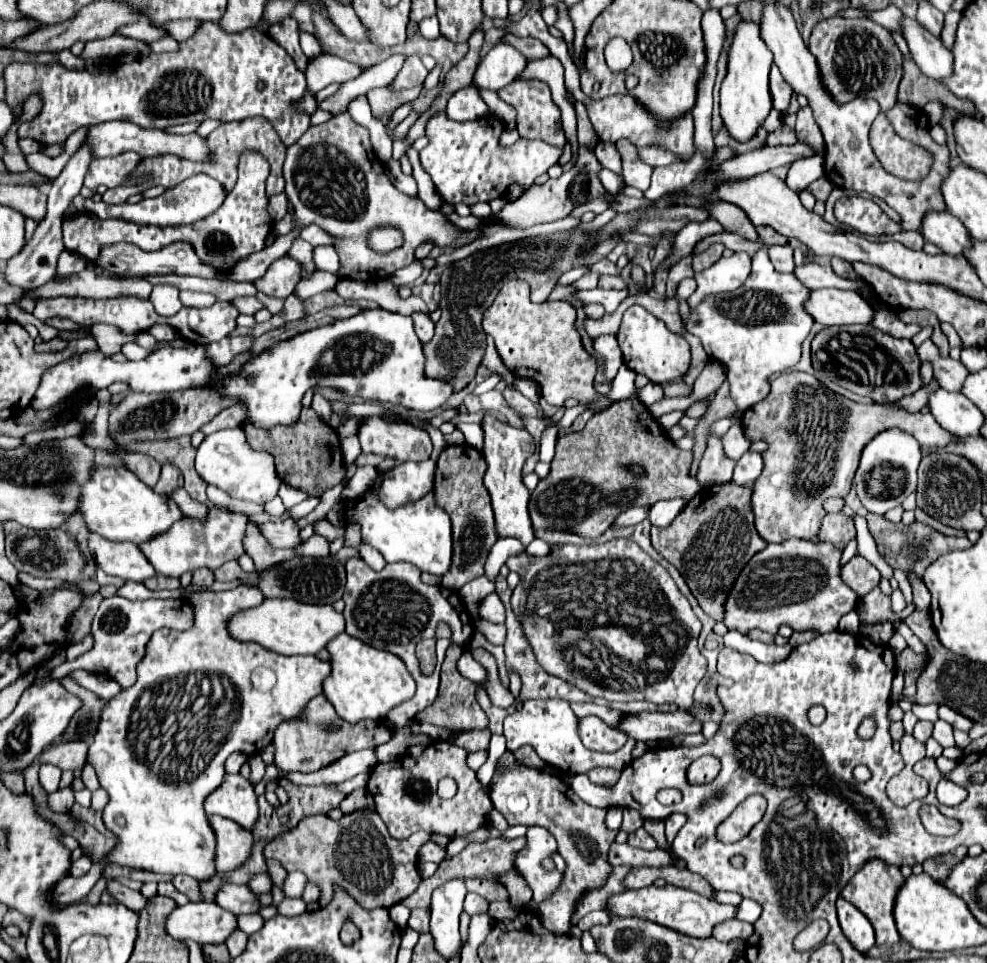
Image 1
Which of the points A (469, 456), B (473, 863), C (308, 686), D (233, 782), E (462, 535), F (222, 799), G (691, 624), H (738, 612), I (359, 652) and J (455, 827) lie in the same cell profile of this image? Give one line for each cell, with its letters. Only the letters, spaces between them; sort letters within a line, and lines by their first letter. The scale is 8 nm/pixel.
A E
B
C
D F
G
H
I
J

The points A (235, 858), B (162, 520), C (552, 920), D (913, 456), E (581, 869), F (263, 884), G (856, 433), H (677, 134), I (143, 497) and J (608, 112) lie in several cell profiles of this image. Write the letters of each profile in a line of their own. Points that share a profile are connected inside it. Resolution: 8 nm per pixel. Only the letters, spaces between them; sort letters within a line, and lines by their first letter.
A
B I
C E
D
F
G
H J

